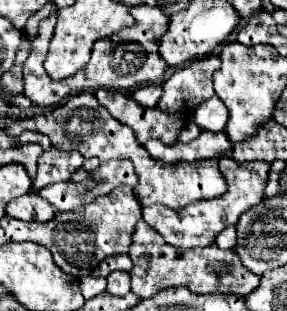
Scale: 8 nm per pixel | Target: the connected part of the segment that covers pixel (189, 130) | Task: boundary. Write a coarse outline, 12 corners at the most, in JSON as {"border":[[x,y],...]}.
{"border":[[188,122],[178,140],[192,142],[200,136],[200,128],[194,122]]}

